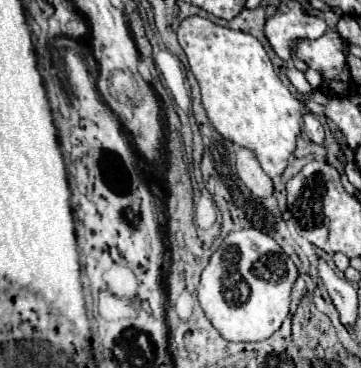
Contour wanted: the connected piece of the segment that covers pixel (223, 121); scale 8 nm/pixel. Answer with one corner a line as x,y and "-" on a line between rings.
204,17
184,19
178,27
178,41
200,85
210,123
228,141
252,149
270,177
280,177
296,149
306,105
278,79
262,43
248,33
220,27

